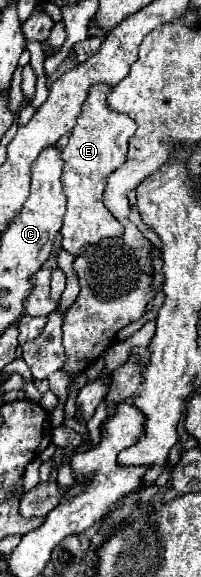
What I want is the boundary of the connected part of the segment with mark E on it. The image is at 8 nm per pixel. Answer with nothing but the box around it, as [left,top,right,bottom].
[61,84,135,256]

